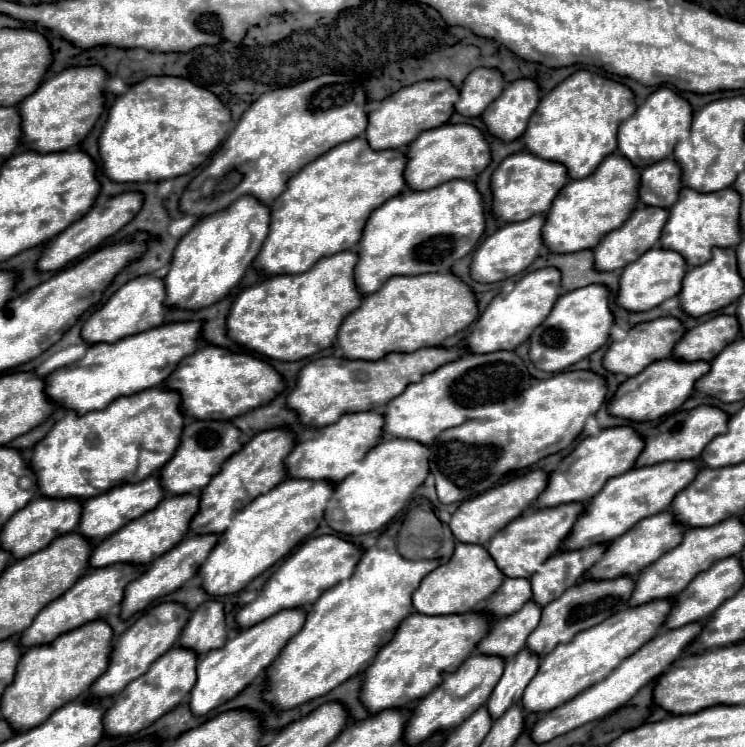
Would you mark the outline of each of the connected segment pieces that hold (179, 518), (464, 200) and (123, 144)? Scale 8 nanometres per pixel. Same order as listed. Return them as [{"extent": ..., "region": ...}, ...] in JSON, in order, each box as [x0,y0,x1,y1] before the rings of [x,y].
[{"extent":[91,494,199,568],"region":[[[167,494],[159,506],[141,518],[131,520],[121,530],[99,542],[91,554],[91,566],[103,568],[117,562],[131,562],[131,564],[151,564],[159,556],[163,556],[167,550],[171,550],[175,544],[179,544],[187,534],[187,522],[191,522],[191,514],[195,514],[195,506],[199,506],[199,494],[181,494],[171,498]]]},{"extent":[355,180,485,294],"region":[[[451,180],[431,190],[405,188],[395,198],[377,208],[363,230],[359,242],[359,262],[355,282],[361,294],[373,294],[397,274],[451,272],[451,266],[475,250],[485,234],[483,198],[471,180]]]},{"extent":[99,76,231,182],"region":[[[149,76],[133,84],[109,108],[99,136],[105,174],[115,182],[161,182],[193,172],[223,144],[231,124],[229,108],[189,78]]]}]

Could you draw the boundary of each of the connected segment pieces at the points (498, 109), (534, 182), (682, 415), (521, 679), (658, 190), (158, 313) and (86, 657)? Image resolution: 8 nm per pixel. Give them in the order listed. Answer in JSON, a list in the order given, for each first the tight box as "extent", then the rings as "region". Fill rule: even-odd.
[{"extent":[483,78,539,140],"region":[[[531,78],[511,82],[501,96],[491,102],[483,112],[483,122],[489,132],[501,140],[521,138],[527,130],[527,122],[539,104],[539,84]]]},{"extent":[491,152,567,222],"region":[[[531,152],[511,154],[491,176],[495,212],[503,222],[521,222],[533,214],[543,214],[543,210],[551,206],[551,198],[555,198],[555,194],[559,194],[567,182],[567,168],[561,162],[543,160]]]},{"extent":[637,406,729,466],"region":[[[697,406],[693,410],[679,410],[669,414],[657,428],[655,434],[647,436],[647,446],[641,452],[637,466],[651,466],[667,460],[687,460],[697,458],[703,452],[703,446],[715,438],[715,434],[723,434],[727,430],[729,414],[717,406]]]},{"extent":[487,648,539,718],"region":[[[527,648],[507,658],[505,672],[487,702],[493,718],[499,718],[507,708],[511,708],[511,704],[519,704],[519,694],[523,694],[523,686],[531,682],[535,670],[539,670],[539,658],[535,658],[535,654],[527,654]]]},{"extent":[639,158,683,208],"region":[[[665,158],[647,166],[641,172],[643,184],[639,190],[639,200],[647,206],[671,208],[675,204],[675,198],[679,198],[679,190],[683,186],[681,176],[683,170],[679,170],[675,158]]]},{"extent":[81,276,169,342],"region":[[[139,276],[125,286],[121,286],[97,312],[89,316],[89,320],[83,326],[81,336],[89,342],[117,342],[121,338],[127,338],[131,334],[139,334],[143,330],[161,326],[165,320],[165,314],[169,312],[169,306],[165,304],[167,292],[165,292],[165,282],[155,276]]]},{"extent":[1,620,113,730],"region":[[[105,620],[87,622],[67,634],[55,638],[47,646],[31,646],[23,652],[13,684],[5,690],[1,700],[3,718],[17,730],[29,730],[45,722],[63,704],[81,698],[87,686],[95,682],[107,670],[107,658],[111,656],[113,628]]]}]

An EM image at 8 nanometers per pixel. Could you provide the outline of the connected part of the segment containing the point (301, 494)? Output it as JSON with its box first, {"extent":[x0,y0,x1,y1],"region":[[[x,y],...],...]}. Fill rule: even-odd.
{"extent":[199,478,335,596],"region":[[[287,478],[271,492],[255,498],[233,518],[231,526],[219,536],[209,558],[201,564],[199,576],[203,580],[203,588],[211,596],[239,592],[277,560],[291,554],[317,530],[323,520],[323,506],[327,506],[327,498],[331,498],[331,490],[335,490],[335,484],[327,480],[307,482],[303,478]]]}

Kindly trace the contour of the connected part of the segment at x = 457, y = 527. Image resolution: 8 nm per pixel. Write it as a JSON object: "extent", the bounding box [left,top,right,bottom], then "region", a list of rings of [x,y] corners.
{"extent":[449,468,547,546],"region":[[[537,468],[523,476],[513,478],[501,486],[495,486],[471,500],[465,500],[457,508],[457,512],[451,516],[451,522],[449,522],[453,536],[459,542],[487,546],[487,542],[491,540],[491,534],[495,534],[495,530],[503,530],[503,526],[507,526],[507,522],[513,522],[527,508],[531,508],[531,502],[535,502],[535,498],[539,498],[539,494],[543,494],[543,486],[547,486],[547,472]]]}

